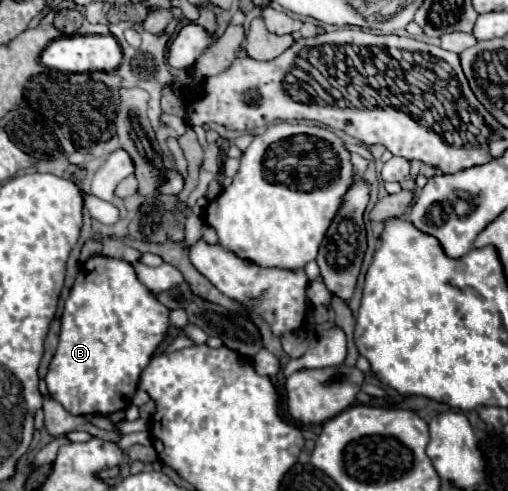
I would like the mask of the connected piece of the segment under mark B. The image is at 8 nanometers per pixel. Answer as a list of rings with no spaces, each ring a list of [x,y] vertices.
[[[94,255],[90,257],[70,289],[62,313],[60,343],[56,355],[50,361],[46,373],[46,385],[52,399],[56,399],[70,415],[110,415],[124,411],[138,387],[142,371],[148,367],[154,351],[164,341],[166,329],[170,325],[170,309],[164,307],[136,277],[134,267],[128,261]]]

